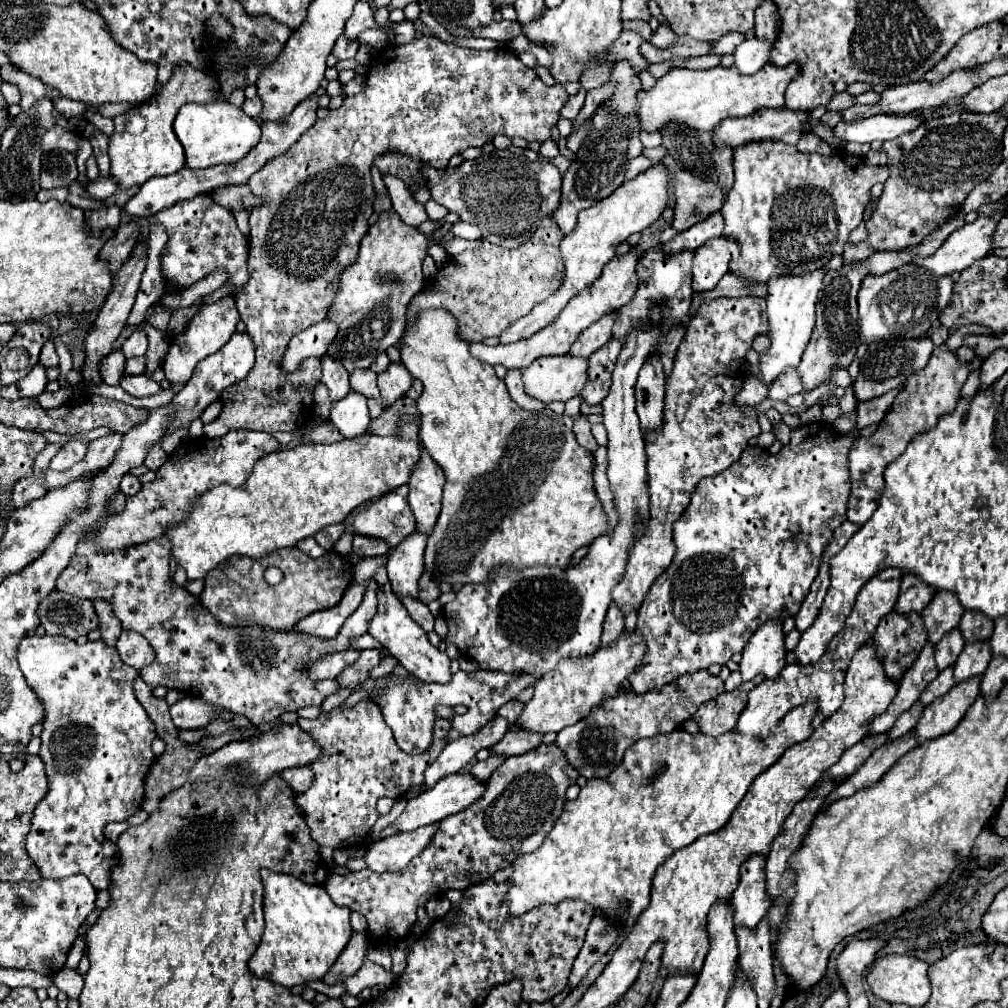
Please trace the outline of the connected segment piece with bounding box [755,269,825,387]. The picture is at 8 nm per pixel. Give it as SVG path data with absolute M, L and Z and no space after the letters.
M817 269L817 273L799 275L799 277L785 277L785 279L771 279L767 283L767 315L769 315L769 349L759 353L757 361L757 379L769 387L779 375L783 375L787 369L797 367L801 361L801 355L809 343L813 325L815 325L815 301L817 293L823 283L823 269Z

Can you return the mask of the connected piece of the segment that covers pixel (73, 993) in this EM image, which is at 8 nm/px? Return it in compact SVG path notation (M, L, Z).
M61 969L53 975L55 987L59 987L61 991L65 991L69 995L69 999L77 999L81 989L83 989L83 975L77 969Z

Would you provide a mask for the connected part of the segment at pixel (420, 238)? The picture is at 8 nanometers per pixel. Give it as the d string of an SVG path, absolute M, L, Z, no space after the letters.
M381 213L377 223L371 225L369 231L365 233L365 239L361 239L361 249L357 253L357 259L341 273L339 287L333 295L333 303L329 305L329 311L327 311L327 319L337 323L337 327L339 327L337 337L333 339L333 343L327 349L327 355L337 359L349 373L355 367L369 367L377 353L387 351L387 347L395 345L403 337L405 321L407 321L405 309L407 309L407 303L411 301L411 297L423 289L425 277L421 273L421 263L423 263L423 257L427 255L427 247L431 243L441 243L441 241L433 241L429 235L419 233L415 227L405 225L397 217L397 213Z

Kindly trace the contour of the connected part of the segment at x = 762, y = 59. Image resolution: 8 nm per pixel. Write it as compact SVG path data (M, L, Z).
M757 37L745 39L733 53L735 57L735 67L743 75L753 75L757 73L769 59L769 47L761 43Z

